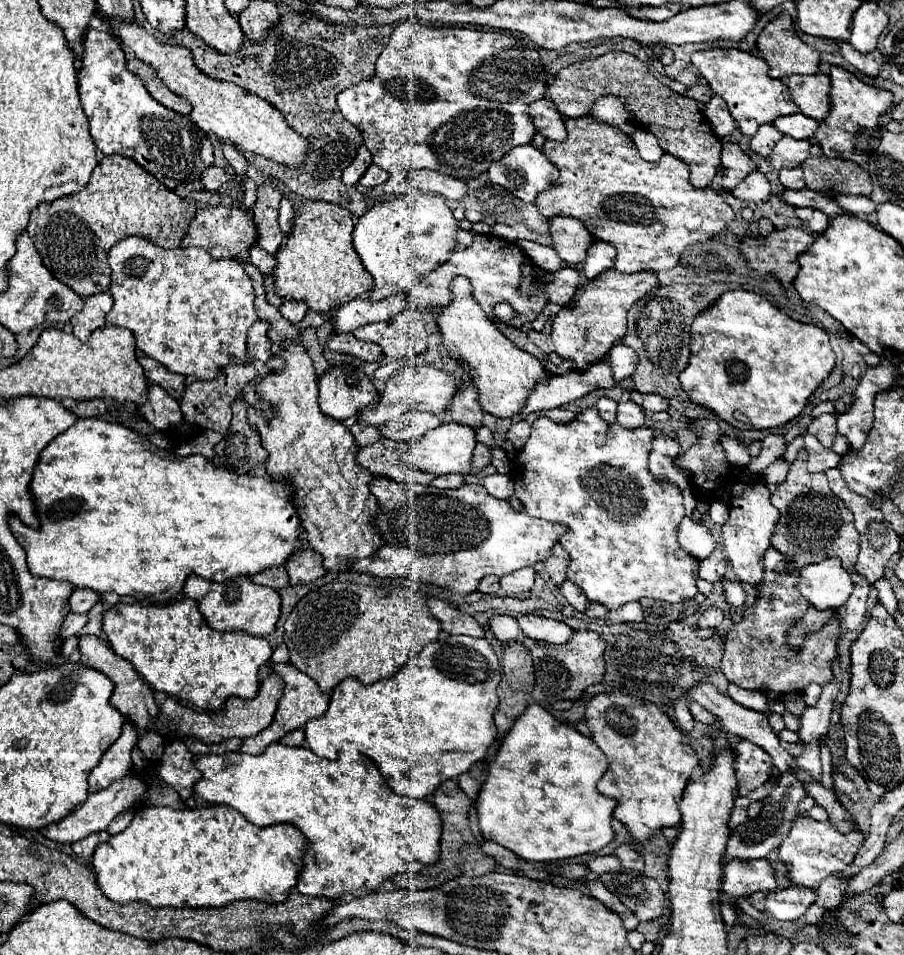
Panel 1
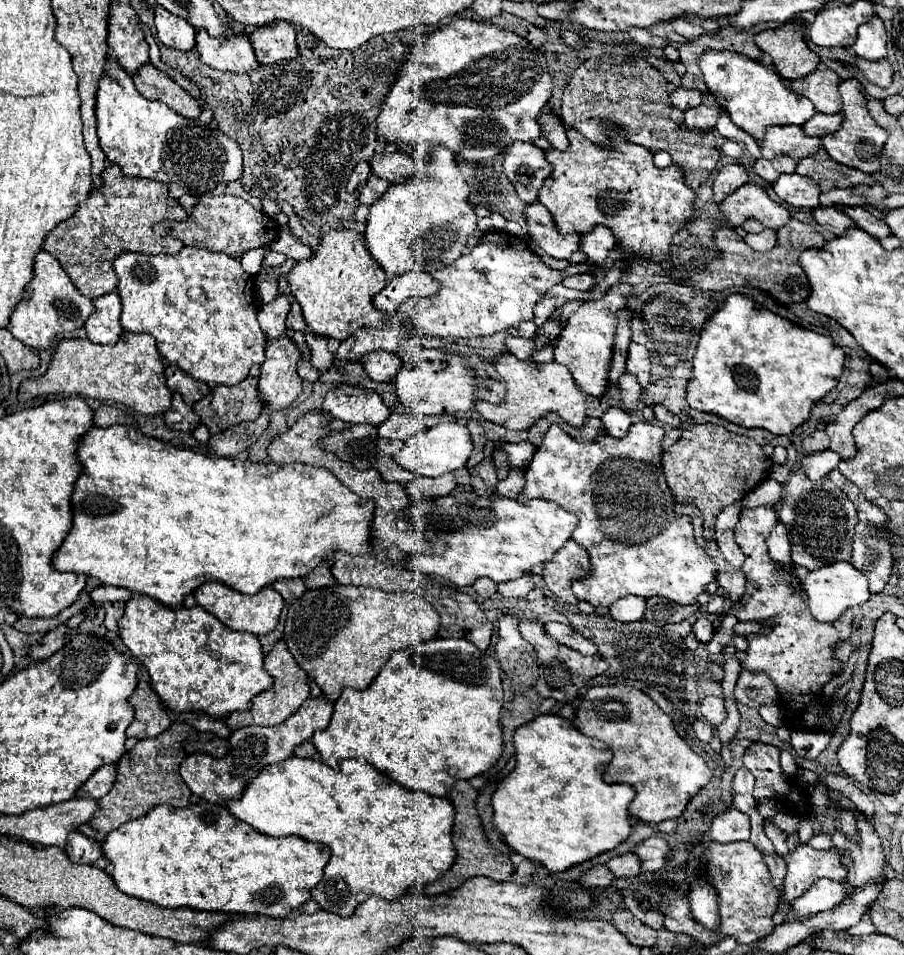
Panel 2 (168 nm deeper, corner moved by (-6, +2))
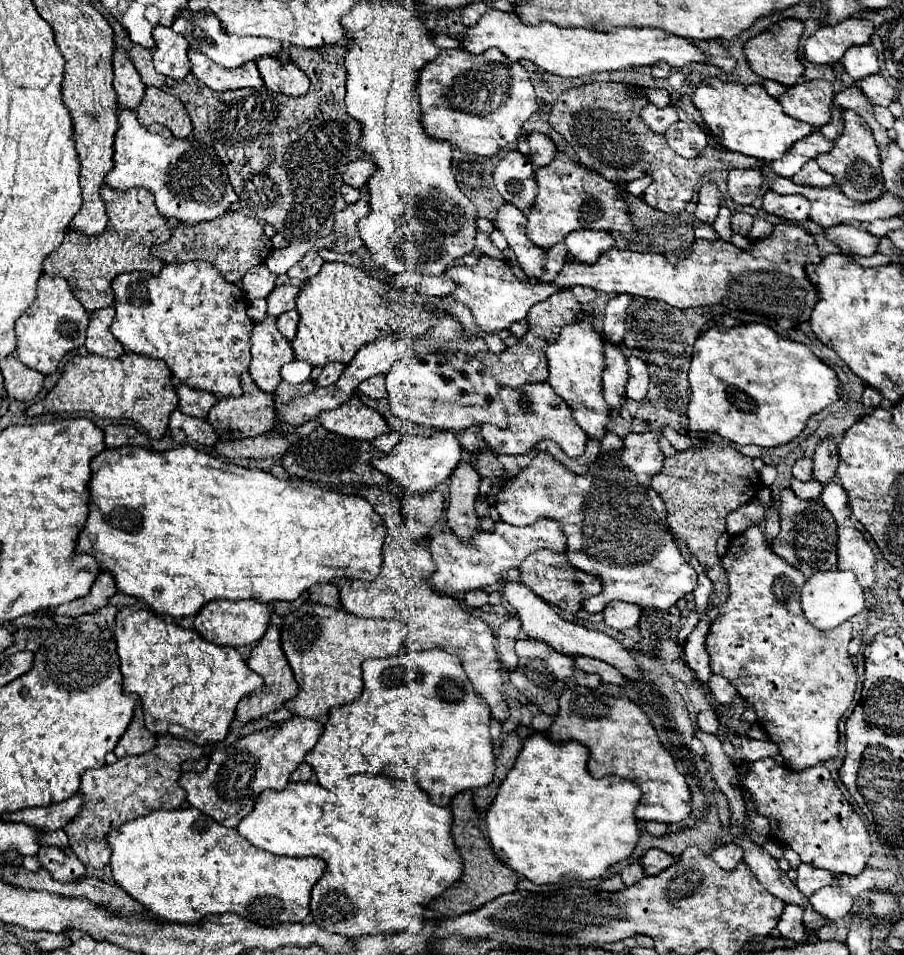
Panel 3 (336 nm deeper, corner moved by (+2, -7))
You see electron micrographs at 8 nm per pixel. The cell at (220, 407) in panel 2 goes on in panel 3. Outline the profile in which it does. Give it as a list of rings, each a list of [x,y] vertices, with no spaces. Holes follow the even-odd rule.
[[[245,372],[245,378],[241,380],[243,394],[239,398],[221,398],[207,416],[207,422],[213,426],[213,430],[223,438],[223,440],[233,440],[233,438],[245,438],[245,436],[259,436],[269,430],[273,430],[275,424],[275,406],[273,406],[273,396],[265,394],[263,390],[257,388],[253,382],[251,374]]]

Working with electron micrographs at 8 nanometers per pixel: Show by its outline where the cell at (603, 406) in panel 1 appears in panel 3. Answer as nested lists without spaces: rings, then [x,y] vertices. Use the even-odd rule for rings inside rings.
[[[605,432],[605,436],[601,438],[601,450],[611,452],[611,450],[621,450],[621,448],[623,448],[623,440],[615,432]]]

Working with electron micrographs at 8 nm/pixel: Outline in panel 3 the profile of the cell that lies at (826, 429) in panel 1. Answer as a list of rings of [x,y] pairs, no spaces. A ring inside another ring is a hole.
[[[799,458],[793,464],[793,476],[799,478],[799,480],[809,480],[811,470],[813,470],[813,458]]]

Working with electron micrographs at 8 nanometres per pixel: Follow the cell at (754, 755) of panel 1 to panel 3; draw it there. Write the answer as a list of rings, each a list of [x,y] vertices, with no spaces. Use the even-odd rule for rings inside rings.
[[[761,758],[761,760],[749,764],[749,770],[745,772],[743,788],[749,792],[751,798],[755,798],[757,812],[761,816],[769,818],[773,835],[774,829],[777,832],[775,840],[789,842],[789,846],[801,856],[801,862],[805,862],[813,868],[827,868],[835,876],[837,874],[859,874],[863,870],[863,866],[867,864],[867,858],[871,856],[871,838],[869,838],[867,822],[861,814],[855,812],[855,808],[843,796],[843,792],[833,782],[833,778],[825,766],[797,772],[797,770],[777,766],[777,762],[773,758]]]

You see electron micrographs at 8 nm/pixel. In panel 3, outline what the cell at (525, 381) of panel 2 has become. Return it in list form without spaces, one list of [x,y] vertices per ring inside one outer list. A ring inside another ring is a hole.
[[[539,382],[533,386],[525,386],[519,390],[513,390],[509,386],[499,388],[499,398],[505,404],[509,426],[501,430],[493,424],[483,424],[481,434],[483,440],[497,452],[497,454],[527,454],[539,440],[549,438],[555,440],[567,456],[581,456],[585,452],[587,434],[577,426],[577,420],[573,418],[573,410],[565,404],[565,400],[555,394],[555,390],[549,386],[549,382]]]

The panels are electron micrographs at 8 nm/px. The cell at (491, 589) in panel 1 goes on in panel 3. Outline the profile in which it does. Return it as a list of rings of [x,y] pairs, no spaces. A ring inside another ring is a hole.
[[[471,590],[465,594],[465,604],[471,608],[481,608],[487,604],[487,592],[483,590]]]

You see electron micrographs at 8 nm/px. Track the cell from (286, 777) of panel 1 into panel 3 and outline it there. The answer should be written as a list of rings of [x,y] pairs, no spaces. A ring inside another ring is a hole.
[[[357,774],[353,778],[349,778],[349,786],[347,790],[327,790],[317,782],[289,782],[285,790],[265,790],[257,796],[257,802],[251,810],[249,816],[245,816],[239,826],[237,832],[249,840],[253,846],[267,850],[271,854],[279,854],[279,856],[319,856],[327,862],[327,868],[323,872],[323,876],[316,883],[315,888],[311,890],[311,916],[313,922],[331,932],[331,934],[341,934],[341,936],[349,936],[349,938],[357,938],[357,936],[365,936],[365,934],[387,934],[387,932],[401,932],[406,930],[410,934],[418,934],[423,928],[423,908],[435,898],[439,896],[443,890],[447,890],[453,882],[457,882],[461,878],[461,858],[459,852],[453,844],[451,838],[451,812],[443,806],[435,806],[429,796],[413,782],[405,782],[405,780],[391,780],[385,776],[369,776],[369,774]]]

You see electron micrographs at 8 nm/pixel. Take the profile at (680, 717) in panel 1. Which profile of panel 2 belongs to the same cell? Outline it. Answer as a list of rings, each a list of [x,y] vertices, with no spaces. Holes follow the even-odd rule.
[[[696,720],[693,723],[693,730],[696,737],[701,741],[711,741],[711,737],[713,737],[713,727],[705,721]]]

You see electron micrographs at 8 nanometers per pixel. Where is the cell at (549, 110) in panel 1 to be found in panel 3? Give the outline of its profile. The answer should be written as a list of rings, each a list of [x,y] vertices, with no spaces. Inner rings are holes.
[[[531,132],[529,138],[527,138],[527,142],[529,142],[529,148],[531,148],[529,158],[531,158],[531,162],[533,162],[535,168],[541,168],[541,166],[553,162],[553,158],[557,154],[557,148],[555,148],[553,140],[547,134]]]

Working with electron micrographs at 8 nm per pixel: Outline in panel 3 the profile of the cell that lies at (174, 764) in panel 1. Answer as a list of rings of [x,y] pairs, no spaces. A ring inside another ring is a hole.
[[[293,716],[285,722],[275,722],[269,728],[259,732],[251,732],[243,738],[237,738],[227,748],[219,748],[211,754],[209,766],[203,774],[185,772],[179,782],[187,792],[187,800],[215,822],[235,828],[243,816],[253,808],[255,798],[267,790],[283,790],[289,782],[291,772],[305,760],[305,754],[317,744],[323,734],[323,724],[317,720],[305,720],[301,716]]]

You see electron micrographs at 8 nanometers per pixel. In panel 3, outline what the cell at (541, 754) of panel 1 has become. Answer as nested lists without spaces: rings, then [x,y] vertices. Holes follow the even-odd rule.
[[[533,732],[523,740],[515,766],[503,780],[493,804],[487,810],[489,844],[497,858],[533,884],[557,884],[571,880],[591,880],[605,874],[609,866],[631,856],[639,842],[635,808],[641,790],[619,776],[595,780],[589,770],[589,752],[579,742],[553,742],[543,732]]]

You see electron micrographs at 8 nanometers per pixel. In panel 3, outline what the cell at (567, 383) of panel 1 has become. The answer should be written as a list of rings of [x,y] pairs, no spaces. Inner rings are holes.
[[[619,294],[619,296],[611,298],[605,308],[603,338],[613,346],[621,346],[621,340],[625,334],[625,312],[627,312],[629,302],[631,302],[629,294]]]

